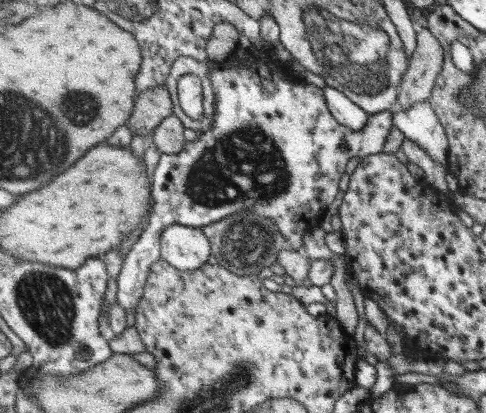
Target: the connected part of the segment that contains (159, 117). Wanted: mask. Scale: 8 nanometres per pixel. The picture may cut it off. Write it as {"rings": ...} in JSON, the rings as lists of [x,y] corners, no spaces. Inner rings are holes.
{"rings":[[[168,86],[141,91],[135,101],[132,119],[126,124],[133,135],[153,135],[156,128],[169,116],[174,115],[174,103]]]}

